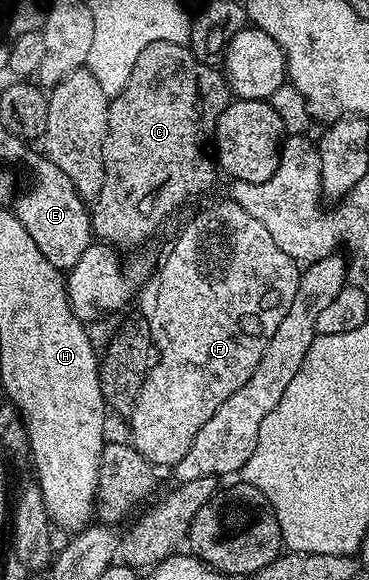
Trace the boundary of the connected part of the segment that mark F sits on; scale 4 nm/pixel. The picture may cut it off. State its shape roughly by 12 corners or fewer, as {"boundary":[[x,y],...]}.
{"boundary":[[229,198],[156,272],[128,417],[178,464],[252,378],[299,261]]}

